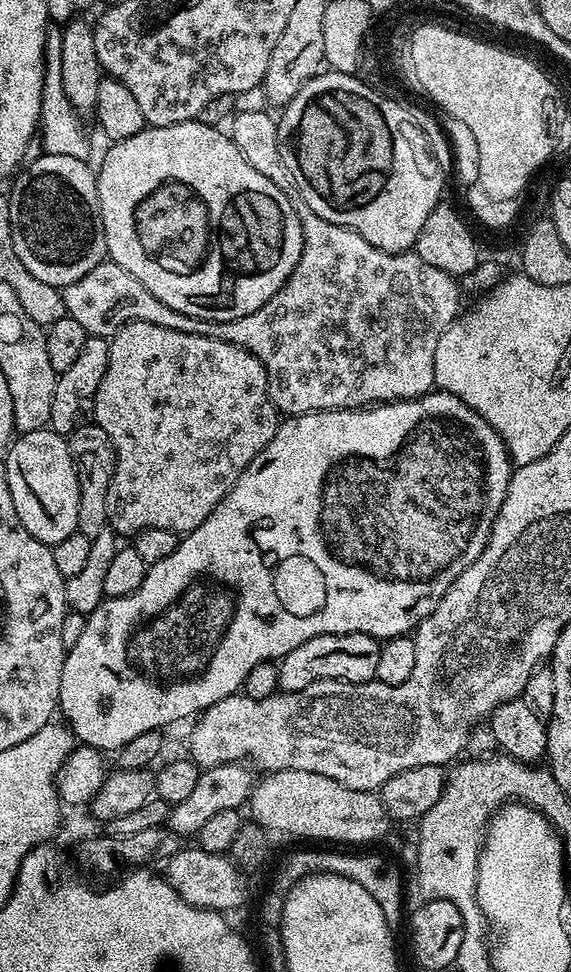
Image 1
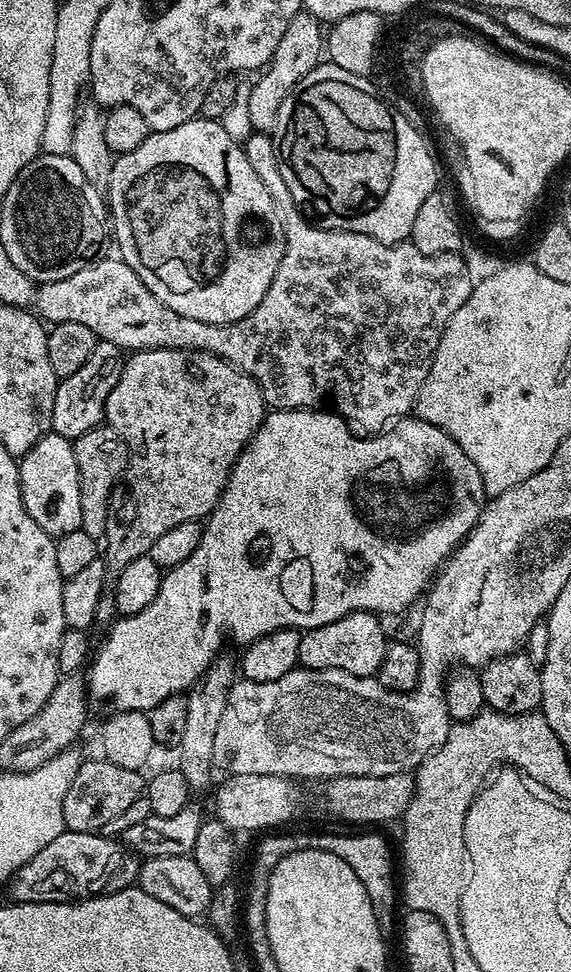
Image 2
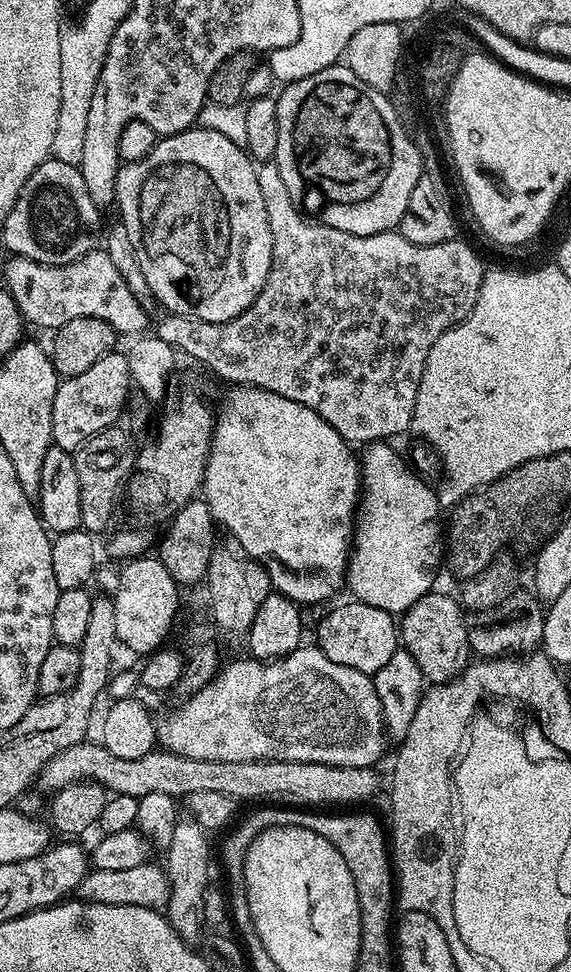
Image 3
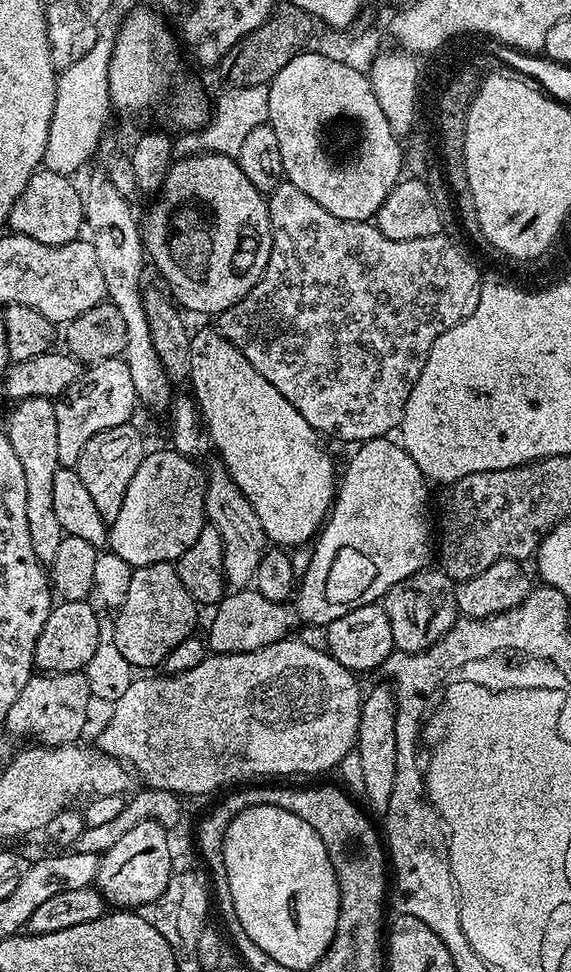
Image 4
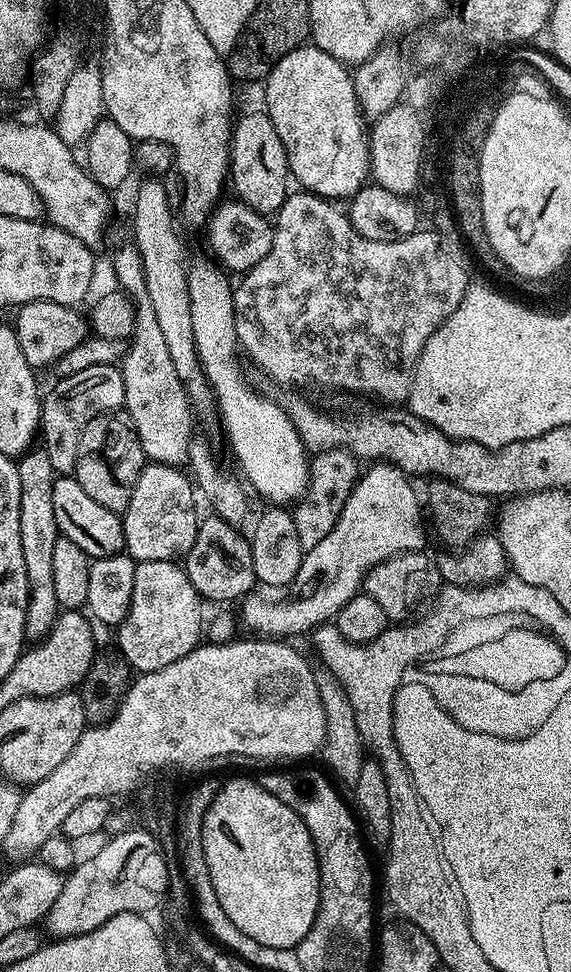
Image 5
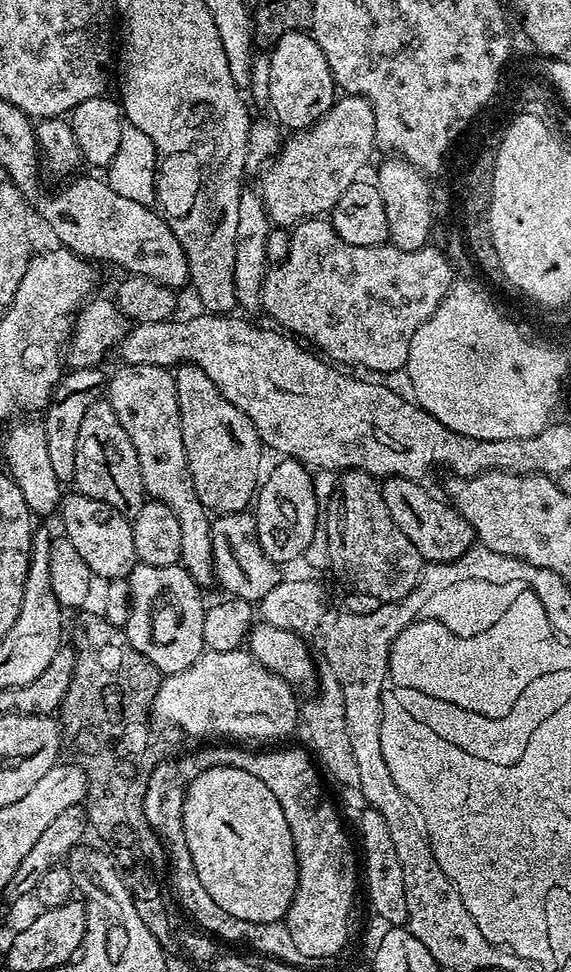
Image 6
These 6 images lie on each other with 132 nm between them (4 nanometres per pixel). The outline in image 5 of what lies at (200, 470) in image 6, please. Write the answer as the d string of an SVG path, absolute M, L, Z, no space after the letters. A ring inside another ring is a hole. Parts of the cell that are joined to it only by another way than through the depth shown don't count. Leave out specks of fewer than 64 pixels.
M144 180L136 188L136 201L132 204L132 236L138 254L142 254L142 266L146 274L146 294L150 298L150 306L154 306L154 314L158 318L158 326L170 350L170 358L174 361L174 371L178 374L178 382L188 395L193 409L200 410L213 403L212 388L208 385L206 374L200 365L200 359L194 346L194 325L190 319L190 290L188 289L188 268L184 264L184 244L176 233L174 204L168 201L168 188L160 180Z

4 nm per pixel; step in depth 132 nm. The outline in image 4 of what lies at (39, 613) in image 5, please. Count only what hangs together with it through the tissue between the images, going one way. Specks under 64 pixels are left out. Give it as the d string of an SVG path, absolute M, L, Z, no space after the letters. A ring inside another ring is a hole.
M49 397L26 398L17 400L11 405L12 413L8 416L6 431L10 438L10 446L14 446L14 454L26 477L26 527L30 529L30 542L34 545L34 558L45 566L51 566L56 557L58 546L65 536L62 526L58 526L58 517L54 514L54 474L61 468L58 462L58 418L55 403Z

